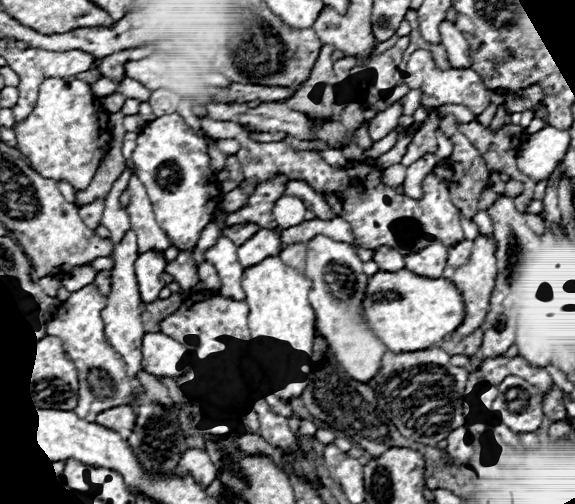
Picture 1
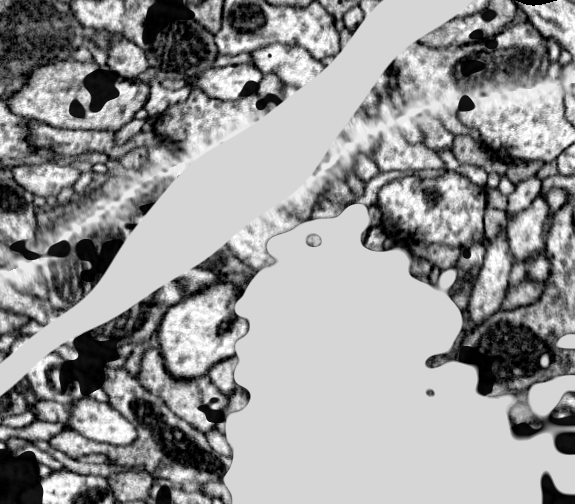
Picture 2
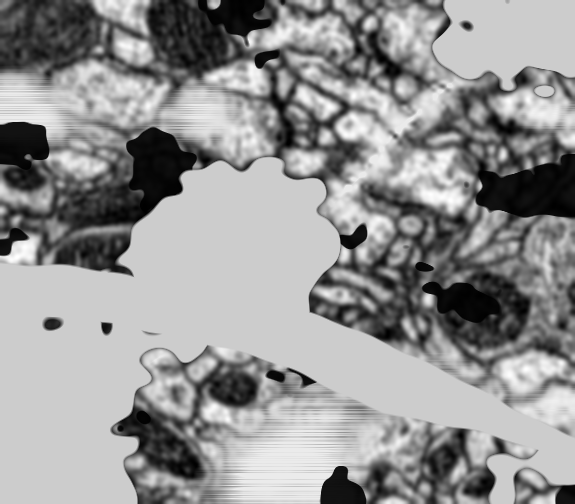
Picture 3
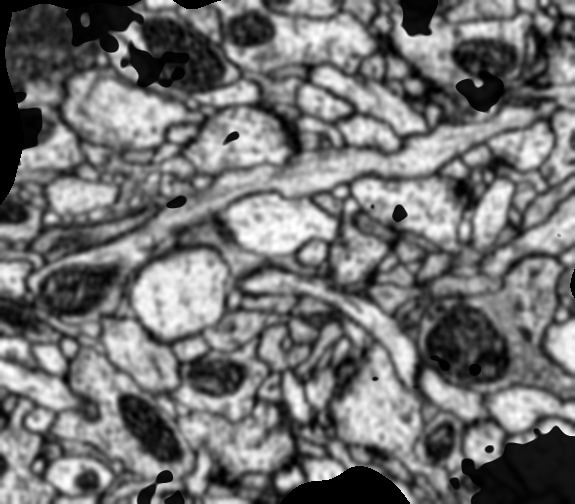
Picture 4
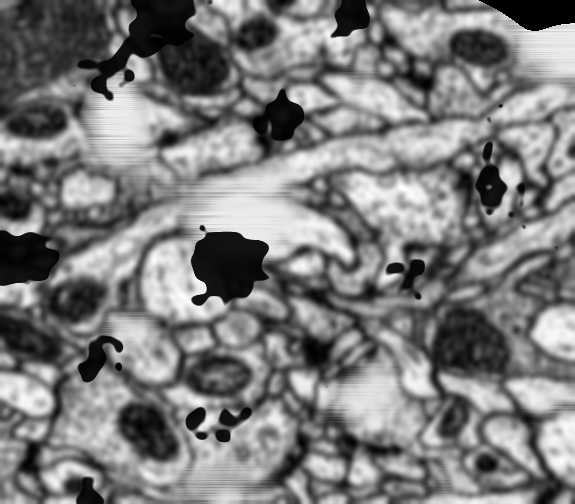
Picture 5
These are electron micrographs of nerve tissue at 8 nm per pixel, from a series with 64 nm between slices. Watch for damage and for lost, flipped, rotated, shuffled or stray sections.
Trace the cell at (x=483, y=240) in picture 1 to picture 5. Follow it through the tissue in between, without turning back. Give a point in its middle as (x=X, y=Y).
(x=140, y=348)

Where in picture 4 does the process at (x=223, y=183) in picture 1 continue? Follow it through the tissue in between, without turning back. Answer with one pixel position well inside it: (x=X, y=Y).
(x=407, y=251)

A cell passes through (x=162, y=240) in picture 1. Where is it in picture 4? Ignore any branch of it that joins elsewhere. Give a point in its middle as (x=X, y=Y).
(x=359, y=133)

